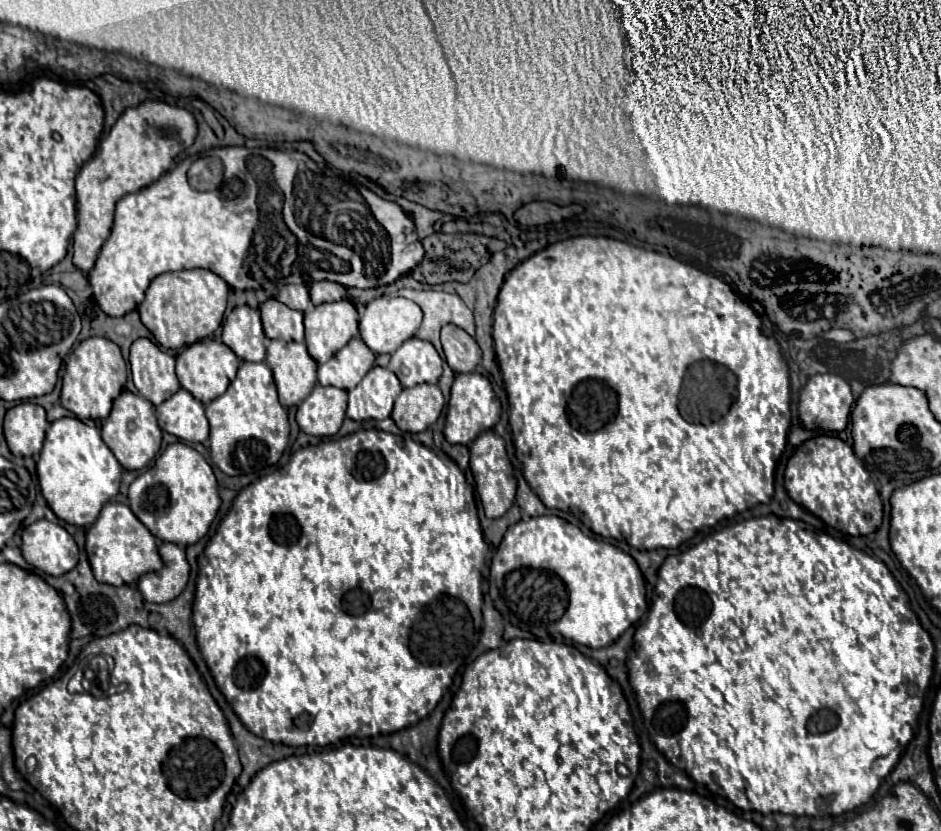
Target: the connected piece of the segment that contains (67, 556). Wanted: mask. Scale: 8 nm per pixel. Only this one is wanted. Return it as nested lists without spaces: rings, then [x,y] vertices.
[[[38,520],[24,528],[22,554],[26,562],[52,576],[70,572],[78,562],[74,538],[60,524],[48,520]]]

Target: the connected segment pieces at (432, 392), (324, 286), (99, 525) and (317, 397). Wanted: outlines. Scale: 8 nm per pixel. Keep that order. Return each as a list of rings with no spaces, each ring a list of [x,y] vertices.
[[[436,384],[404,388],[394,402],[392,420],[404,432],[422,432],[436,422],[444,408],[444,396]]]
[[[312,282],[310,284],[310,298],[314,304],[324,304],[324,302],[336,302],[346,298],[346,288],[338,286],[336,282]]]
[[[108,502],[102,508],[98,520],[86,532],[86,552],[98,582],[112,586],[134,586],[144,574],[164,568],[164,560],[158,554],[156,538],[132,514],[130,506],[120,502]]]
[[[316,384],[312,394],[298,406],[296,420],[310,436],[338,434],[346,414],[346,392],[334,386]]]

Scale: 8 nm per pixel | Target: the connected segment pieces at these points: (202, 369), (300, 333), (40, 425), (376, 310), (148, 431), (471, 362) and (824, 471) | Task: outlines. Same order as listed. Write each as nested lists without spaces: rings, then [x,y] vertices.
[[[200,340],[200,342],[194,342],[188,348],[184,348],[182,354],[178,354],[176,376],[184,390],[188,390],[202,404],[208,404],[214,398],[222,396],[226,392],[228,384],[236,378],[238,360],[240,358],[226,344],[216,342],[216,340]]]
[[[270,298],[260,306],[264,334],[282,342],[304,342],[305,328],[302,312],[288,308],[286,304]]]
[[[32,402],[10,408],[4,416],[4,436],[14,456],[34,456],[42,450],[48,430],[46,410]]]
[[[380,296],[366,306],[364,316],[360,318],[360,336],[374,354],[392,354],[402,342],[414,336],[420,322],[422,322],[422,310],[418,304],[402,296],[396,296],[396,298]]]
[[[124,390],[114,400],[112,412],[102,426],[102,440],[110,446],[116,460],[122,464],[122,468],[126,468],[126,470],[146,468],[154,460],[154,456],[158,454],[160,442],[162,442],[162,430],[158,428],[158,422],[156,422],[154,404],[138,394]]]
[[[444,326],[440,336],[442,336],[442,348],[444,348],[448,366],[456,374],[474,372],[476,364],[482,358],[482,352],[480,352],[476,340],[458,326]]]
[[[820,434],[798,446],[788,460],[784,484],[796,504],[804,506],[842,534],[866,536],[882,524],[882,500],[876,484],[870,480],[852,448],[836,436]]]

